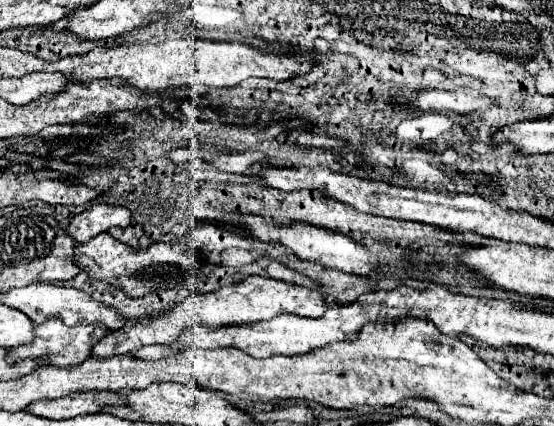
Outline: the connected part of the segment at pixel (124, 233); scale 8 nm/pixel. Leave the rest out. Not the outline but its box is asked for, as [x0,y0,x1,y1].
[109,223,143,247]

